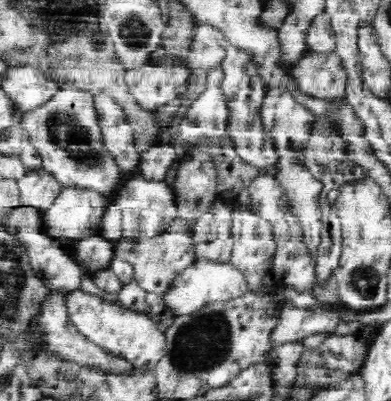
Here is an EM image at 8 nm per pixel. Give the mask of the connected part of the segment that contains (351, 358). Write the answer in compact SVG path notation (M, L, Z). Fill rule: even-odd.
M332 335L323 341L319 350L328 368L348 374L363 366L368 353L364 340L356 335Z

